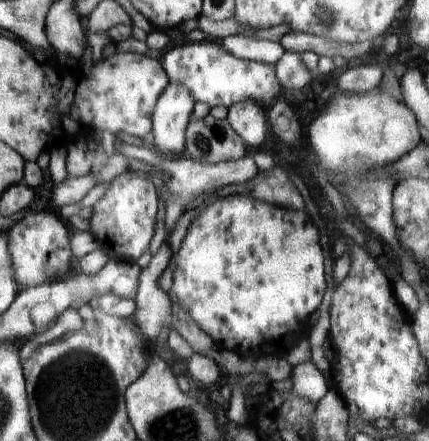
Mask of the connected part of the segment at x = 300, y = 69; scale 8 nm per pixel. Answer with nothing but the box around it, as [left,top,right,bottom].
[273,51,313,90]

